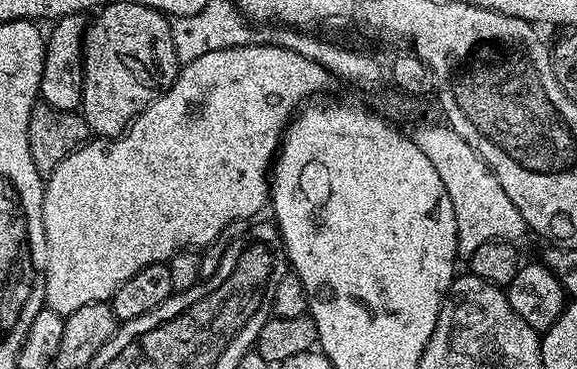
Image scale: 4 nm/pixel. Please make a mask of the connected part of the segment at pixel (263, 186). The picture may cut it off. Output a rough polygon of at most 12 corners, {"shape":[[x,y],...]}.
{"shape":[[184,63],[44,179],[45,304],[108,302],[271,202],[330,71]]}

